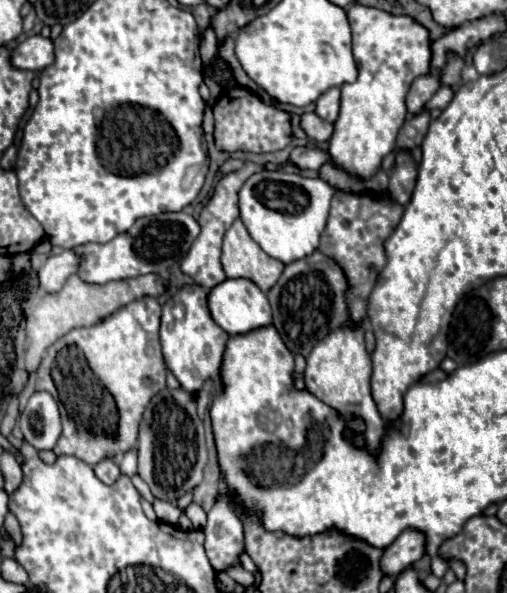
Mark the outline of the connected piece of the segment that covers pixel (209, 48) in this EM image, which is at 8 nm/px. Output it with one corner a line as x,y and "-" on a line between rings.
206,28
202,34
202,44
200,44
200,58
204,62
204,66
208,66
208,62
214,58
216,54
216,36
212,32
212,28

